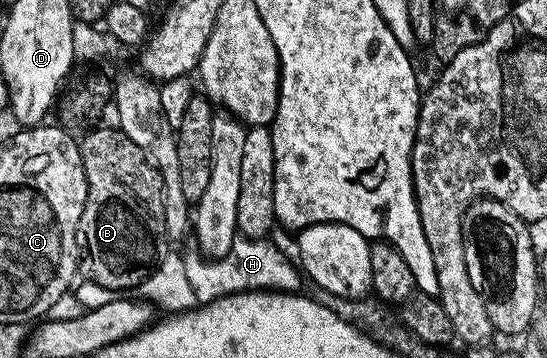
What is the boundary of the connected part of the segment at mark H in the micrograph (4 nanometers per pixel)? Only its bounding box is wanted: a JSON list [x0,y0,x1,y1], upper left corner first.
[184,235,304,305]

